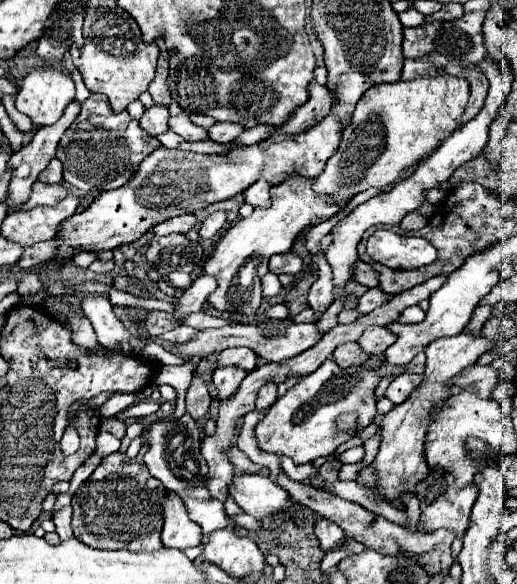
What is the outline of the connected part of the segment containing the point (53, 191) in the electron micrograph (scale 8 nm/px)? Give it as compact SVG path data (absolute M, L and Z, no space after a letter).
M35 181L31 199L23 205L23 211L31 209L31 207L39 207L39 205L55 205L59 199L63 199L63 195L67 195L65 185L61 185L61 183L45 185L41 181Z

